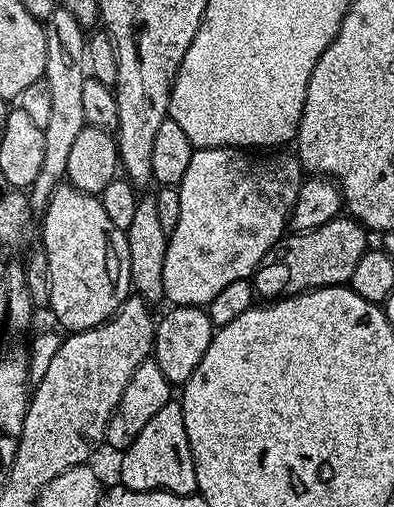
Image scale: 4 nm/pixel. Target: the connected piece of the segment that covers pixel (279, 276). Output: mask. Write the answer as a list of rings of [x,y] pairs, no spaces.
[[[338,217],[319,225],[314,231],[299,231],[286,234],[263,257],[251,282],[258,296],[266,295],[269,301],[276,301],[290,295],[301,295],[317,287],[339,287],[348,284],[355,264],[370,246],[370,236],[352,217]]]

